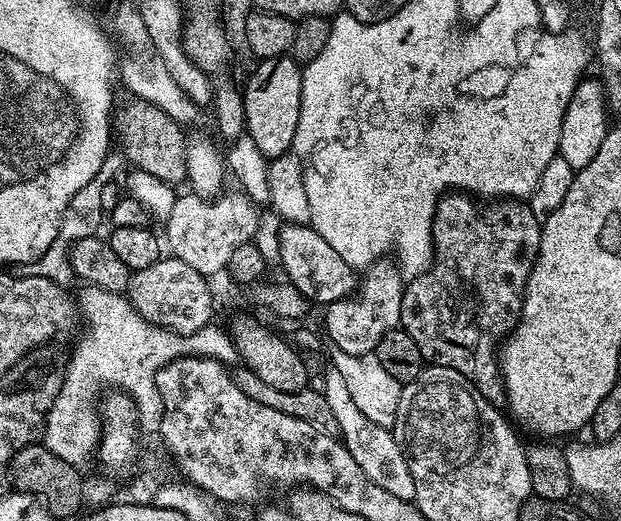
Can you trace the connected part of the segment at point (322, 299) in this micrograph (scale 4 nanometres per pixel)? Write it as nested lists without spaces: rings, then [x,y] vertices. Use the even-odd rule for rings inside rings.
[[[284,224],[280,231],[280,266],[282,271],[287,272],[286,280],[295,287],[300,295],[308,302],[316,301],[320,307],[332,305],[335,301],[347,301],[356,292],[355,285],[356,270],[317,235],[310,224],[289,225]],[[351,293],[351,294],[350,294]]]

